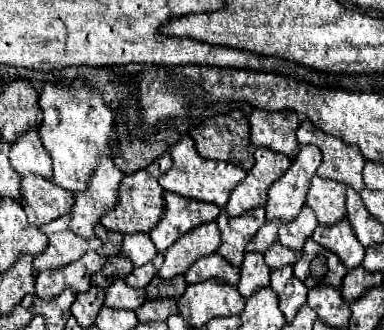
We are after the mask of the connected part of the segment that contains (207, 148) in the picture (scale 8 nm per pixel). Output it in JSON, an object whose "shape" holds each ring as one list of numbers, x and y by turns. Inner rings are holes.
{"shape":[[235,109,227,115,207,119,191,131,197,151,205,159,227,161,249,171,253,167,255,145,249,141,249,121]]}

